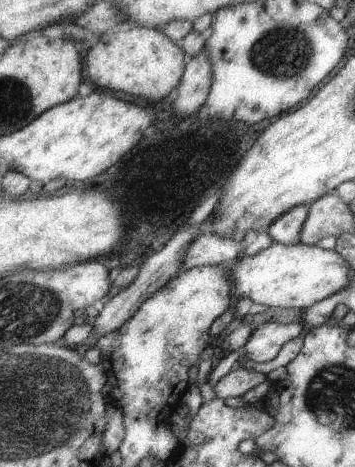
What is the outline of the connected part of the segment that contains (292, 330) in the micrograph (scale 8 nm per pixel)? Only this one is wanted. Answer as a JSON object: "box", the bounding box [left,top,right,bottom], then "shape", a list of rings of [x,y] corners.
{"box":[243,322,303,363],"shape":[[[265,322],[253,329],[249,341],[243,347],[243,355],[253,363],[271,361],[277,357],[281,347],[297,339],[303,331],[303,323],[289,323],[287,325],[277,322]]]}

